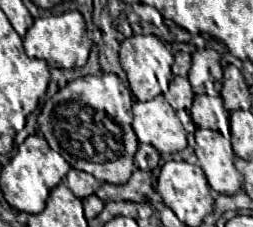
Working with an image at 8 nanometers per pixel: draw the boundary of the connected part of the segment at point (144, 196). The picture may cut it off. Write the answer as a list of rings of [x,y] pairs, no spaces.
[[[135,170],[131,180],[127,184],[101,184],[101,188],[95,192],[103,202],[119,202],[119,200],[129,200],[129,202],[149,202],[155,194],[152,184],[152,173],[143,170]]]

